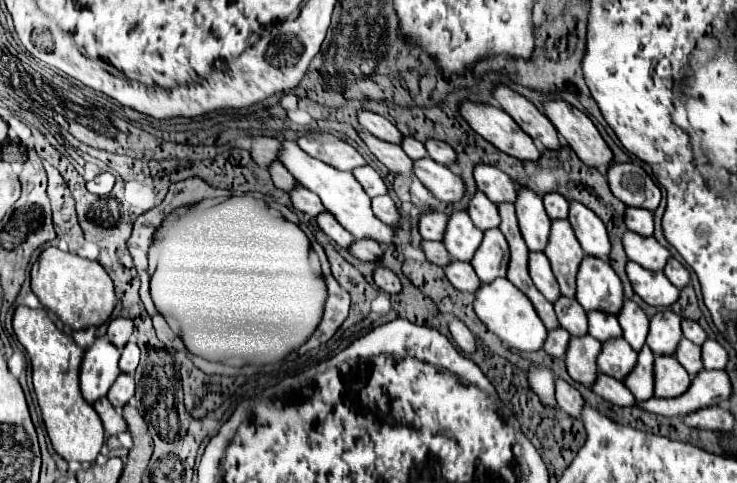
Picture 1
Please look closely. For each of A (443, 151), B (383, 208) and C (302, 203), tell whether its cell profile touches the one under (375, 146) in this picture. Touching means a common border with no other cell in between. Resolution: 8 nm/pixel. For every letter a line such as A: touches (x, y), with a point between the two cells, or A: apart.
A: apart
B: apart
C: apart

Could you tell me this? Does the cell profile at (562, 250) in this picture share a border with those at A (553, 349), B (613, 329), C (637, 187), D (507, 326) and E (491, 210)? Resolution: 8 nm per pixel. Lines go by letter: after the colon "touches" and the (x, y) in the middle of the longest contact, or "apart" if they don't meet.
A: apart
B: apart
C: apart
D: apart
E: apart

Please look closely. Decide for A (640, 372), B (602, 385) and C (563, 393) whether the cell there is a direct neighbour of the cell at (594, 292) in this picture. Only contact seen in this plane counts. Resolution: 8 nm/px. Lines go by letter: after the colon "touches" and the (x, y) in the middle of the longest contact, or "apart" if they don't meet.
A: apart
B: apart
C: apart

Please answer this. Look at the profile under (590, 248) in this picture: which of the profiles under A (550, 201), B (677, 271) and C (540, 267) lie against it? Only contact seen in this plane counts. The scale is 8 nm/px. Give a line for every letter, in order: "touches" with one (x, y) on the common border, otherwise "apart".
A: touches (568, 210)
B: apart
C: apart

